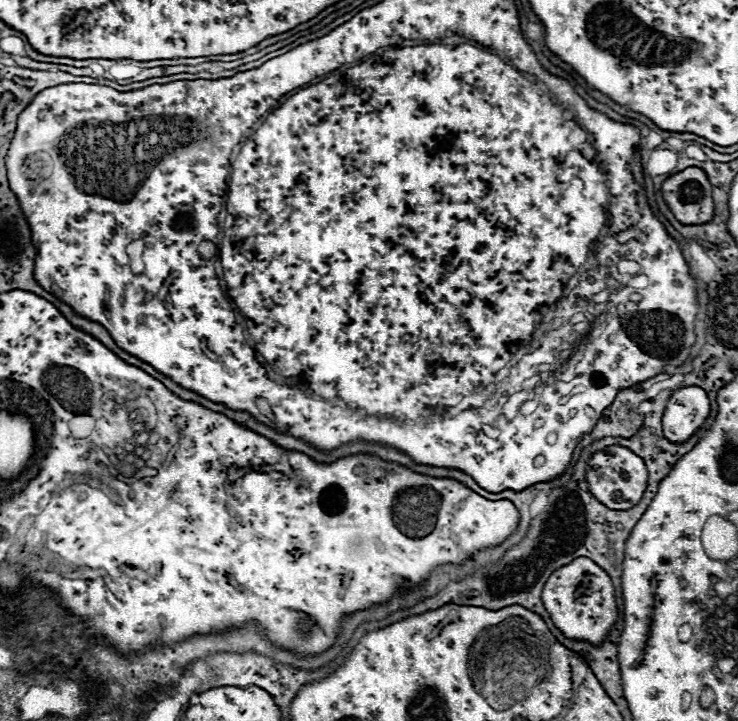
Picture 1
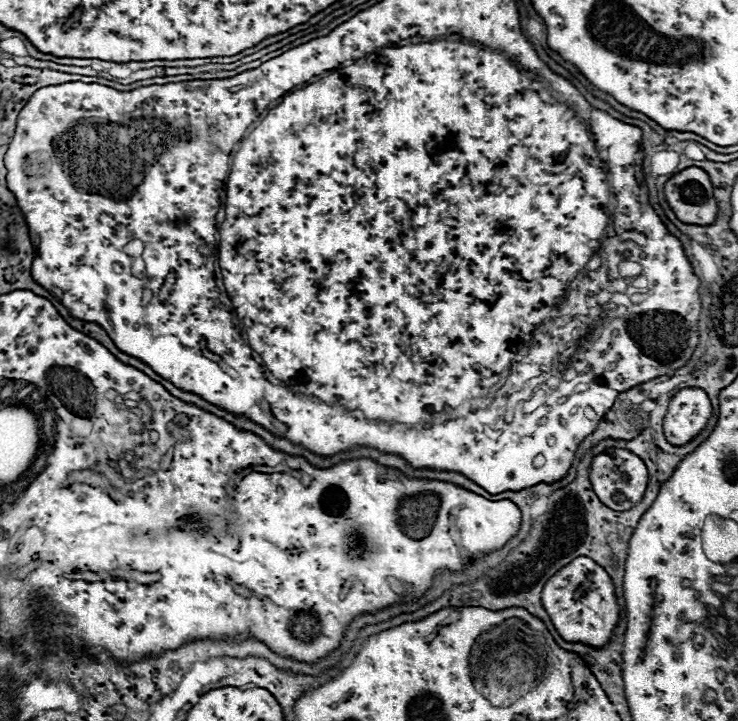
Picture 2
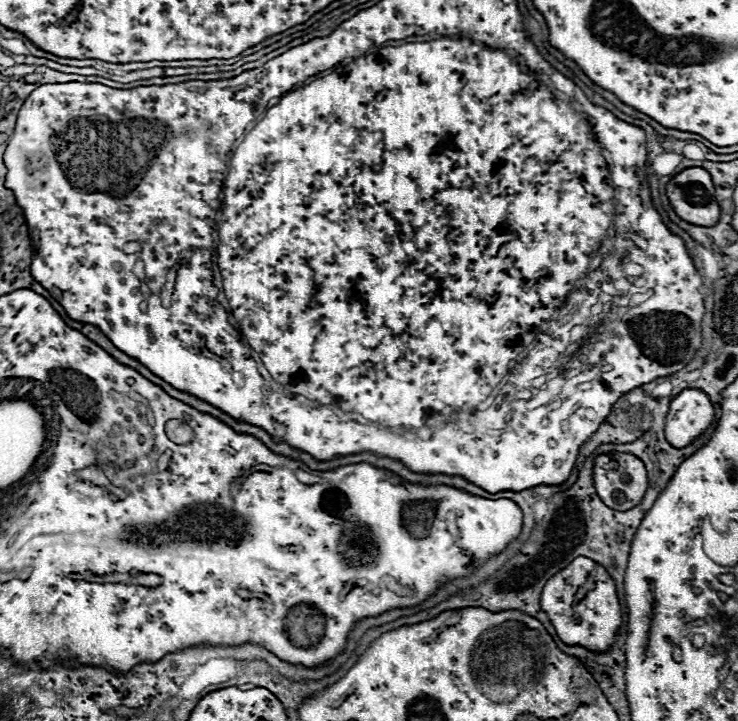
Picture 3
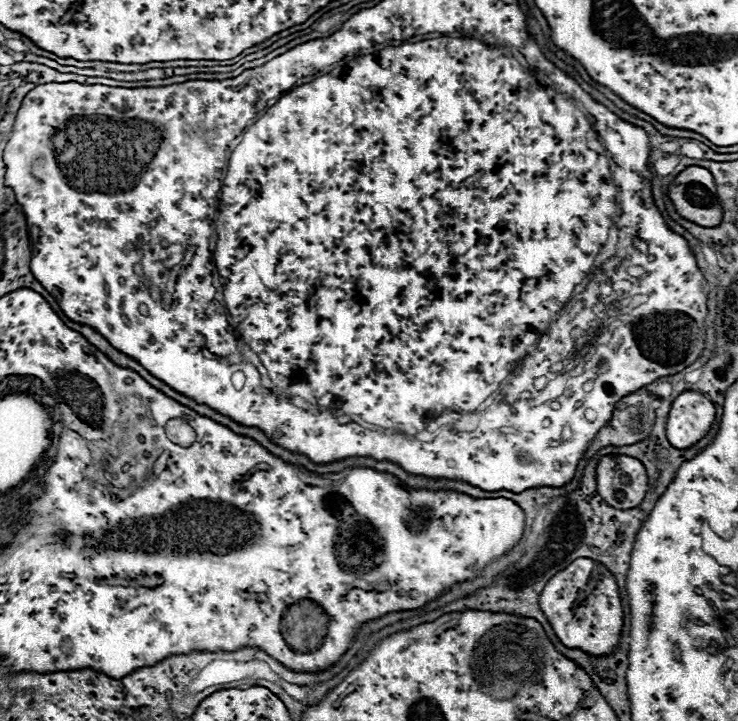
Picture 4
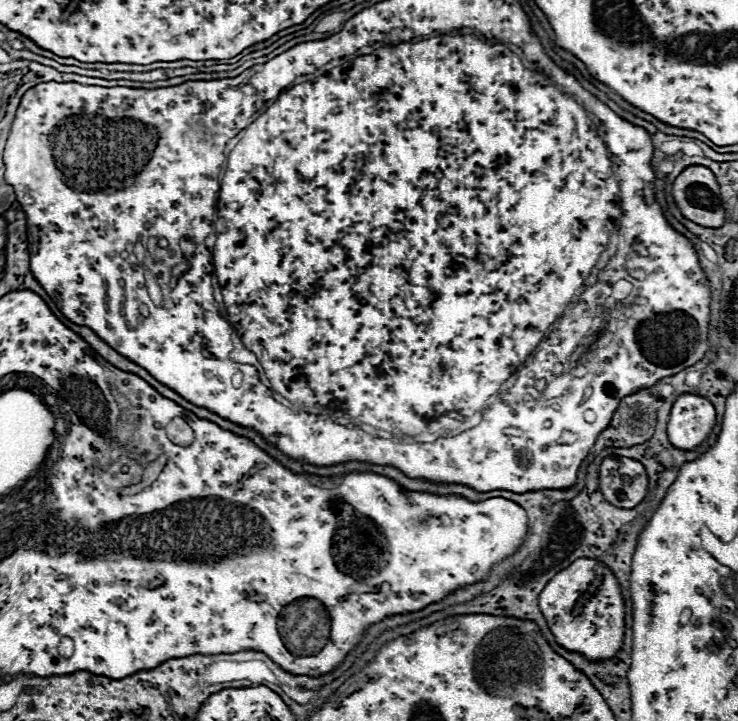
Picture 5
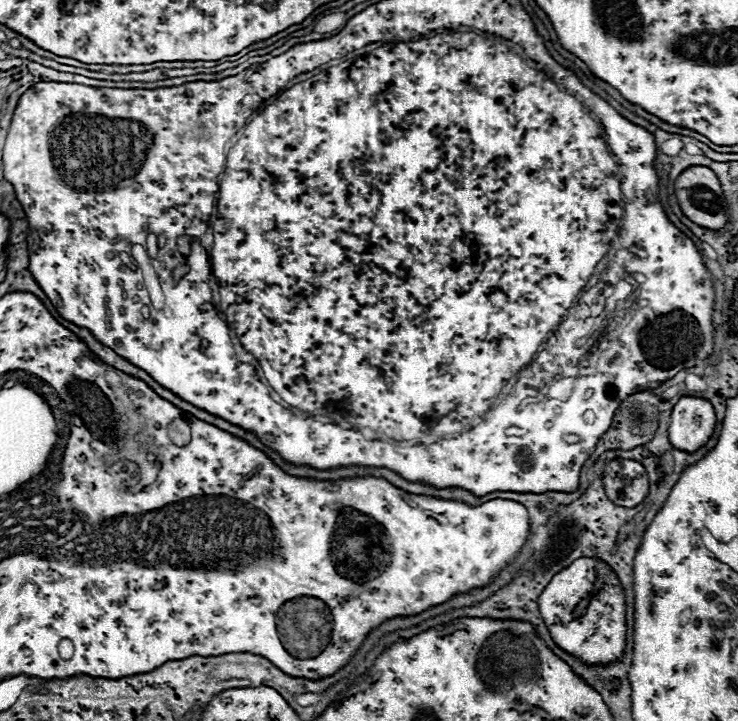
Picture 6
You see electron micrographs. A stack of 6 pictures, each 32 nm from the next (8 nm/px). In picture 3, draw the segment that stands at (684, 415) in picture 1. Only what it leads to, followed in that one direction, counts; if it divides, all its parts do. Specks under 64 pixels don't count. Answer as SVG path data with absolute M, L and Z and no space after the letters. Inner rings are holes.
M686 388L670 402L664 426L666 440L676 448L684 448L708 428L712 418L714 408L710 398L702 390Z

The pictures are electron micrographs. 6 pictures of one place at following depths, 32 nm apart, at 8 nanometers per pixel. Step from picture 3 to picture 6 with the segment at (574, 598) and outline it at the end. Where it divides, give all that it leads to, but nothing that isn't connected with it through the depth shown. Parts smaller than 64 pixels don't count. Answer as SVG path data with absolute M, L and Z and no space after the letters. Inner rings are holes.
M574 560L548 582L538 598L538 606L554 642L586 664L606 664L622 656L626 640L624 590L620 580L602 560Z

